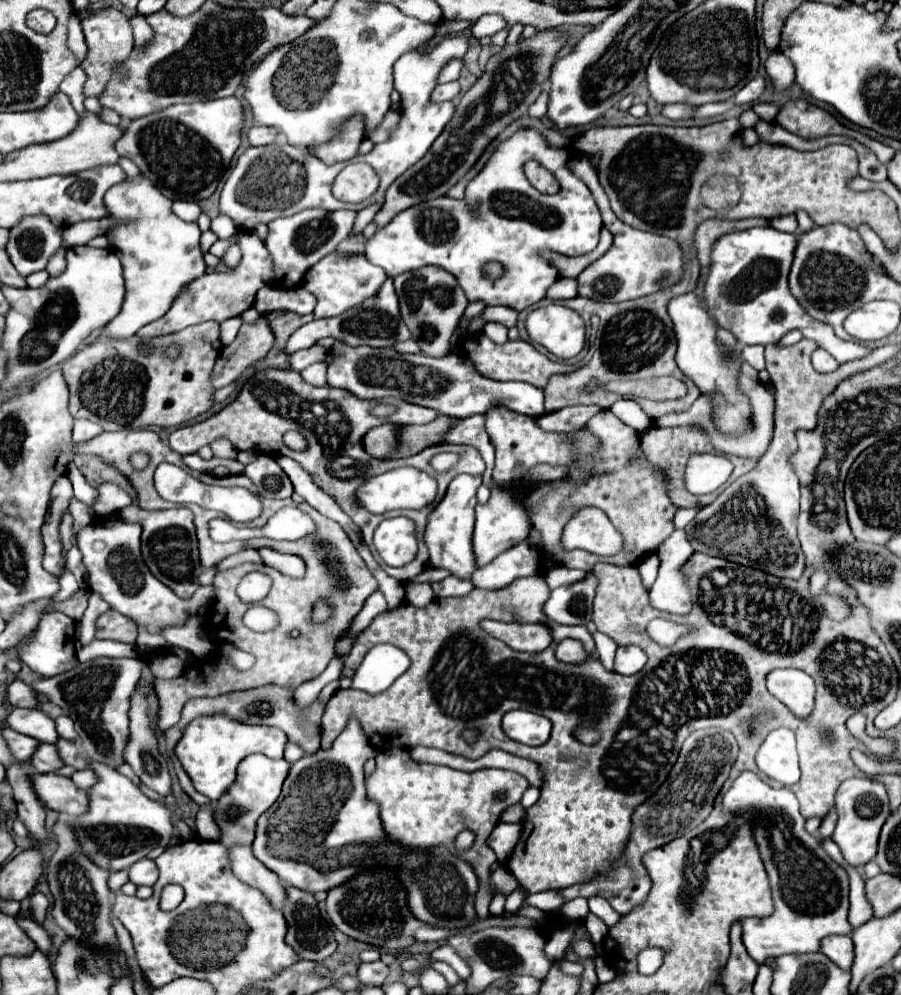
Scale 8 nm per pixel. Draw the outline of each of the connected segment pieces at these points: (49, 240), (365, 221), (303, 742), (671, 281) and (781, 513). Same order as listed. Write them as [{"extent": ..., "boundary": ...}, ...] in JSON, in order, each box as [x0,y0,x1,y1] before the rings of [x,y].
[{"extent":[7,217,63,273],"boundary":[[[25,217],[21,225],[11,229],[7,253],[15,269],[23,273],[35,273],[47,267],[49,257],[63,245],[61,229],[47,217]]]},{"extent":[353,203,381,235],"boundary":[[[377,203],[377,205],[371,205],[371,207],[367,207],[365,211],[359,211],[357,213],[357,219],[355,219],[355,225],[353,225],[353,235],[357,235],[357,233],[361,233],[371,221],[373,221],[373,217],[375,217],[375,213],[381,209],[381,205]]]},{"extent":[165,681,339,805],"boundary":[[[339,681],[329,683],[309,707],[297,707],[295,701],[293,701],[293,691],[289,691],[289,689],[285,689],[285,687],[279,687],[279,685],[263,685],[263,687],[257,687],[257,689],[237,691],[237,693],[229,693],[229,695],[225,695],[225,697],[215,697],[215,699],[191,699],[191,701],[183,707],[181,723],[179,723],[179,725],[173,725],[171,729],[165,731],[169,755],[171,755],[171,759],[175,761],[175,771],[177,771],[177,777],[179,777],[179,783],[181,783],[183,791],[185,791],[197,805],[209,803],[207,797],[203,797],[201,793],[195,791],[195,787],[193,787],[189,775],[185,773],[185,769],[181,767],[181,763],[177,761],[175,751],[173,751],[175,745],[177,745],[177,741],[181,739],[185,727],[187,727],[193,719],[207,717],[207,715],[215,715],[215,713],[225,713],[225,715],[229,715],[231,719],[241,721],[241,723],[247,723],[247,725],[273,725],[273,727],[279,727],[281,731],[285,731],[289,740],[301,745],[301,747],[305,749],[306,754],[311,754],[320,749],[322,732],[321,718],[325,711],[327,701],[333,697],[335,691],[339,691]]]},{"extent":[569,155,685,303],"boundary":[[[579,155],[569,161],[569,169],[573,173],[577,173],[577,177],[581,177],[581,181],[593,193],[595,203],[603,215],[603,223],[613,233],[613,245],[601,259],[591,263],[581,273],[581,277],[577,279],[579,295],[595,299],[595,301],[619,303],[619,301],[627,301],[627,299],[639,299],[639,297],[645,297],[645,295],[651,295],[661,289],[677,285],[683,279],[683,265],[685,265],[679,243],[675,239],[669,239],[663,235],[633,229],[633,227],[625,225],[621,219],[617,219],[609,207],[609,199],[607,199],[603,187],[597,181],[597,173],[593,173],[593,167],[597,165],[597,157],[591,157],[591,163],[593,165],[589,165],[587,155]]]},{"extent":[695,339,855,579],"boundary":[[[801,339],[799,343],[789,345],[789,347],[783,347],[779,343],[765,345],[767,371],[769,371],[769,375],[773,379],[773,385],[775,385],[775,435],[773,435],[773,441],[771,441],[769,449],[759,459],[757,467],[753,471],[749,471],[747,475],[739,477],[739,479],[749,477],[749,479],[745,479],[747,483],[737,485],[737,481],[733,481],[711,505],[707,505],[695,517],[695,521],[701,521],[699,523],[699,553],[707,553],[707,555],[713,555],[713,557],[723,557],[723,553],[729,553],[729,555],[733,555],[733,563],[735,561],[739,563],[741,559],[743,561],[749,559],[753,565],[747,565],[747,567],[761,569],[763,573],[777,575],[781,579],[799,579],[803,575],[805,555],[803,555],[799,539],[797,539],[800,483],[797,481],[797,475],[793,473],[791,465],[789,465],[789,455],[793,455],[795,449],[797,449],[795,433],[799,429],[813,429],[817,425],[817,411],[819,411],[823,399],[829,393],[833,393],[833,389],[841,381],[845,381],[845,379],[855,375],[853,371],[845,371],[845,369],[835,371],[835,373],[827,373],[827,375],[817,373],[811,363],[811,355],[817,347],[819,345],[815,341],[811,341],[811,339]]]}]

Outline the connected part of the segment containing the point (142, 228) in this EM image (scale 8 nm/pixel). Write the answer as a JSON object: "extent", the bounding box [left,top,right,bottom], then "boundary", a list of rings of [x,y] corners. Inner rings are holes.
{"extent":[101,175,207,337],"boundary":[[[145,175],[117,183],[105,193],[105,205],[111,213],[111,217],[123,221],[119,227],[113,227],[107,233],[107,237],[111,239],[111,249],[117,253],[117,257],[121,257],[121,265],[125,269],[125,297],[123,297],[123,305],[121,305],[119,315],[101,331],[101,335],[109,335],[109,337],[135,335],[147,323],[163,317],[169,311],[169,305],[173,303],[177,293],[189,281],[193,281],[205,273],[207,265],[205,265],[203,253],[199,249],[201,231],[199,231],[197,223],[187,223],[187,221],[175,217],[171,213],[171,203],[173,201],[169,201],[155,185],[151,185],[151,181]]]}

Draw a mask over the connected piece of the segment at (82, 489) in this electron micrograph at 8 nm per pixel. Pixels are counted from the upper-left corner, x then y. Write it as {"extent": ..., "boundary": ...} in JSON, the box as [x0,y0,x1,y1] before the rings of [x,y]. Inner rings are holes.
{"extent":[67,465,99,505],"boundary":[[[75,465],[69,467],[67,477],[71,479],[73,489],[75,489],[75,497],[77,497],[79,501],[83,501],[83,503],[87,503],[87,505],[93,505],[93,503],[97,501],[99,491],[97,491],[95,487],[91,487],[91,485],[85,481],[85,477],[79,473],[79,469],[77,469]]]}

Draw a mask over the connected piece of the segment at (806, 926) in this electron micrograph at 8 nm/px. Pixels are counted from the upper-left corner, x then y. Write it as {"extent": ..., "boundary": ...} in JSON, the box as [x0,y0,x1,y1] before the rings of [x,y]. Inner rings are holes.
{"extent":[723,773,849,965],"boundary":[[[741,773],[723,795],[723,811],[753,811],[755,841],[765,863],[775,911],[763,919],[743,919],[743,943],[747,953],[761,965],[769,957],[785,953],[815,953],[827,935],[849,935],[849,877],[821,849],[817,837],[805,831],[805,817],[799,813],[799,801],[789,787],[773,789],[755,773]]]}

